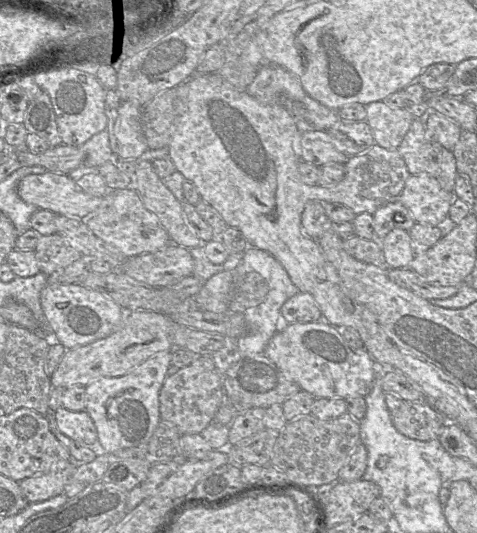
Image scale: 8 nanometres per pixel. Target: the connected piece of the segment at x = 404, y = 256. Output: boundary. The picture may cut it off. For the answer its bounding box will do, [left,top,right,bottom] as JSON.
[381,229,415,268]

